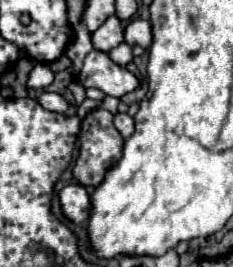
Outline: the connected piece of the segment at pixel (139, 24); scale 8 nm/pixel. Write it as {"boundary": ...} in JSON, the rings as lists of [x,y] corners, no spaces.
{"boundary":[[[135,18],[129,22],[129,26],[125,28],[125,42],[129,46],[141,46],[141,48],[149,48],[153,42],[153,32],[151,32],[151,24],[147,20]]]}

